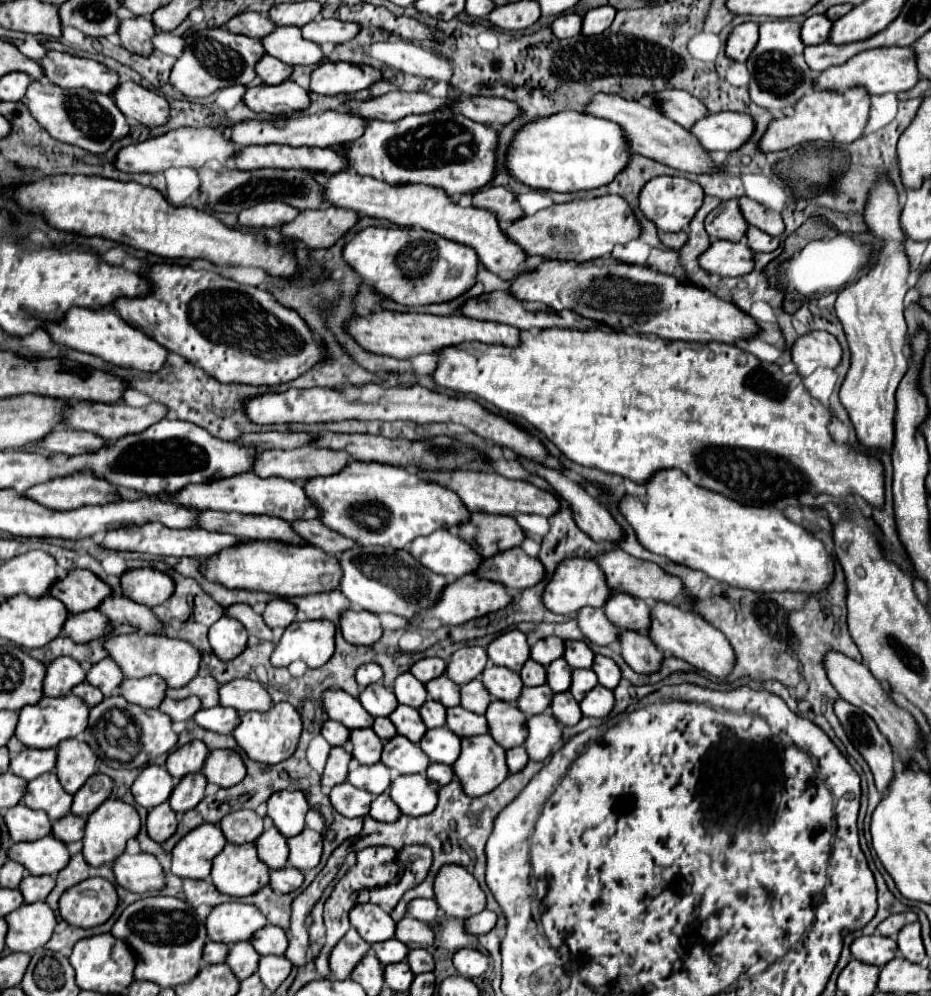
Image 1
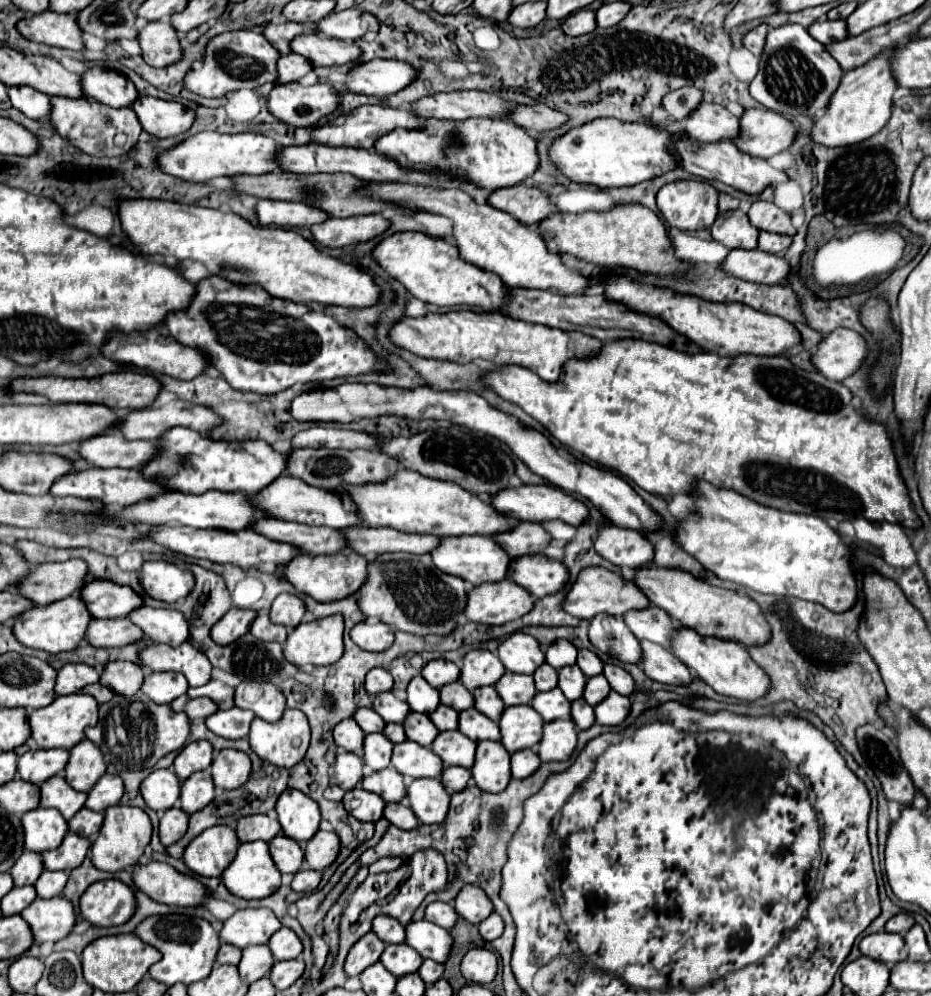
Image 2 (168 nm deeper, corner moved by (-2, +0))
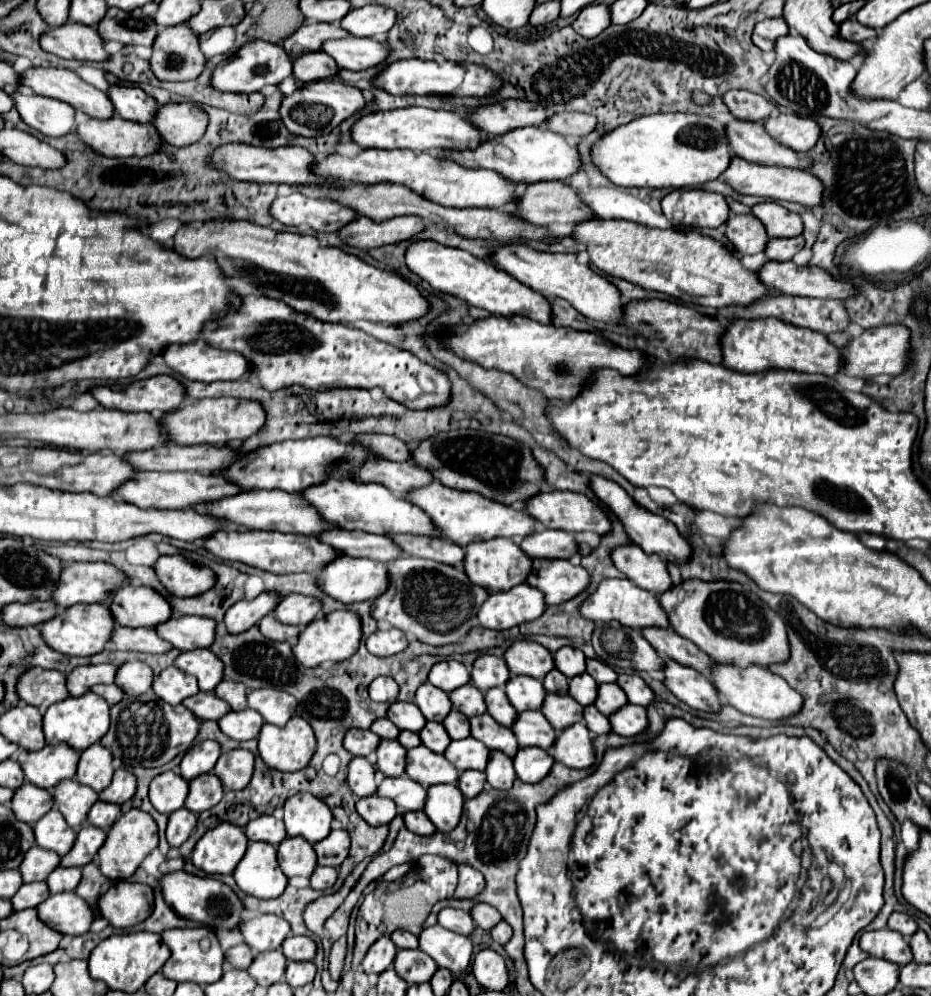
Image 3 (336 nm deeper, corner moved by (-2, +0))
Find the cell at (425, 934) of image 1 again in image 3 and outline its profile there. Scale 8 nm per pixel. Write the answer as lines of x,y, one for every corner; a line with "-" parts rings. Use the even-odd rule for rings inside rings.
439,924
419,934
419,948
429,954
439,968
447,968
455,976
467,970
473,956
473,942
467,936
455,934

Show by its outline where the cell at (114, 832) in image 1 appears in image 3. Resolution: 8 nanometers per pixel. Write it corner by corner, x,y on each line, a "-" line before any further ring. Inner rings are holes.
131,808
129,812
121,814
121,818
109,830
105,846
101,846
101,850
97,854
99,870
103,872
103,876
107,876
111,880
127,880
135,874
135,870
139,868
143,858
149,852
153,852
157,846
159,846
159,834
157,834
155,820
147,812
143,812
139,808

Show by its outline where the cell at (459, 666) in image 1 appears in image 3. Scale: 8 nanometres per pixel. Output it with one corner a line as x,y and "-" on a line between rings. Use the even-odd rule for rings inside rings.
485,654
475,660
473,672
471,672
471,682
483,694
485,694
485,690
491,690
495,686
503,686
507,680
509,680
509,668
503,658

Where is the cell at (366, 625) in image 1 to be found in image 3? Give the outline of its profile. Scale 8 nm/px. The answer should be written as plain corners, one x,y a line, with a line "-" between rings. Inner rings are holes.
397,628
377,630
375,634
371,634
367,638
367,650
373,656
379,656
379,658
387,658
387,656
393,656
393,654
399,654
407,646
409,646
407,636

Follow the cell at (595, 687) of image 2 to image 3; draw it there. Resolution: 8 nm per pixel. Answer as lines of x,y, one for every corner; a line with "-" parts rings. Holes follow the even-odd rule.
601,684
601,690
597,694
597,710
601,710
605,716
615,714
619,708
627,704
627,694
617,684

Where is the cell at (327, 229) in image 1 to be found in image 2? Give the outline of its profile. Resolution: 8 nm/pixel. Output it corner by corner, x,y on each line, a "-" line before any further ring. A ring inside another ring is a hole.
379,214
349,216
349,218
327,218
311,228
313,238
329,248
343,248
357,242
367,242
389,228
389,220

